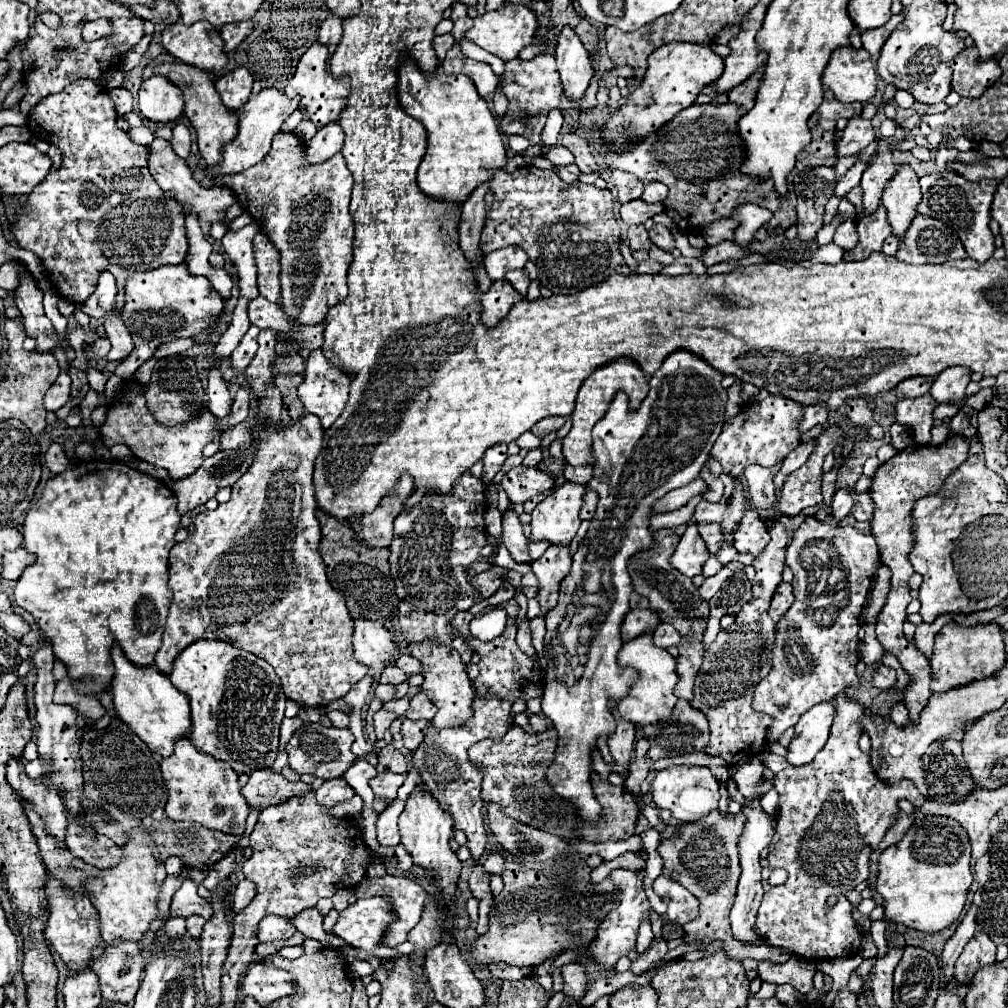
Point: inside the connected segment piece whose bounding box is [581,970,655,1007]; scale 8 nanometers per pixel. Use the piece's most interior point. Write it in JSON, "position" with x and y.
{"position":[604,984]}

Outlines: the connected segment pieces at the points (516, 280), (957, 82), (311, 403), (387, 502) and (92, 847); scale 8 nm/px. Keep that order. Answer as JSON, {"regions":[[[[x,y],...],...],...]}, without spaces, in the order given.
{"regions":[[[[511,270],[511,272],[507,272],[507,276],[505,276],[509,282],[511,282],[511,286],[519,292],[519,294],[527,294],[527,288],[529,288],[529,276],[527,276],[527,272],[525,270]]],[[[967,48],[959,56],[955,56],[951,60],[951,70],[951,90],[955,90],[963,98],[979,98],[1001,76],[999,60],[979,60],[975,48]]],[[[313,350],[305,364],[305,380],[297,388],[297,396],[305,410],[319,416],[327,430],[343,412],[351,380],[339,370],[327,364],[321,350]]],[[[403,474],[399,478],[399,484],[395,484],[395,488],[387,492],[387,496],[371,514],[355,514],[347,518],[349,526],[355,532],[355,540],[359,540],[367,548],[387,548],[393,540],[393,520],[399,512],[403,512],[403,506],[413,490],[415,484],[411,476]]],[[[71,816],[67,826],[67,848],[71,850],[73,856],[77,856],[85,864],[91,864],[99,870],[115,868],[121,862],[121,850],[109,838],[105,836],[97,838],[89,834]]]]}

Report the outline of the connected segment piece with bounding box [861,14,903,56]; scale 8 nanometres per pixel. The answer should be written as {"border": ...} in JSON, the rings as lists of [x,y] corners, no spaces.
{"border":[[[895,14],[895,16],[891,16],[891,20],[889,20],[885,26],[881,26],[881,28],[865,30],[865,32],[861,34],[863,48],[865,48],[869,54],[873,54],[873,56],[879,54],[881,46],[885,44],[885,40],[889,38],[889,34],[895,30],[895,26],[897,26],[899,22],[903,22],[903,14]]]}

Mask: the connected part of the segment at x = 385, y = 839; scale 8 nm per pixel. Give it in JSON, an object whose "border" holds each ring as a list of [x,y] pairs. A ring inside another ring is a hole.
{"border":[[[393,800],[391,806],[379,814],[377,820],[377,840],[381,846],[397,846],[399,844],[399,828],[397,820],[405,808],[405,802]]]}

